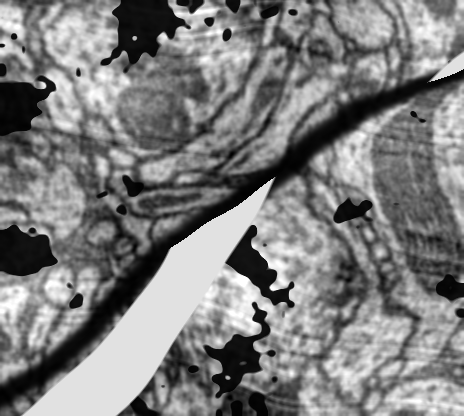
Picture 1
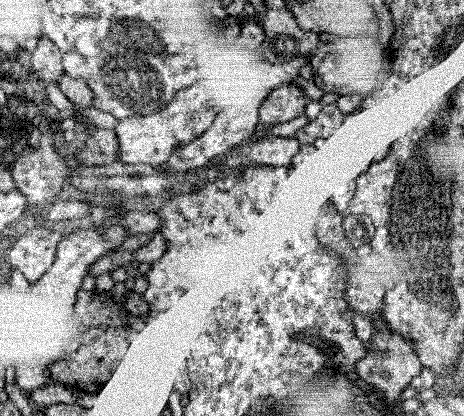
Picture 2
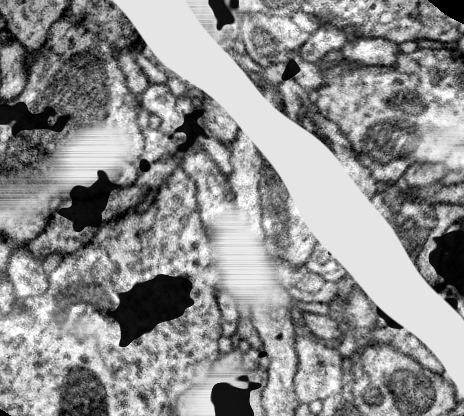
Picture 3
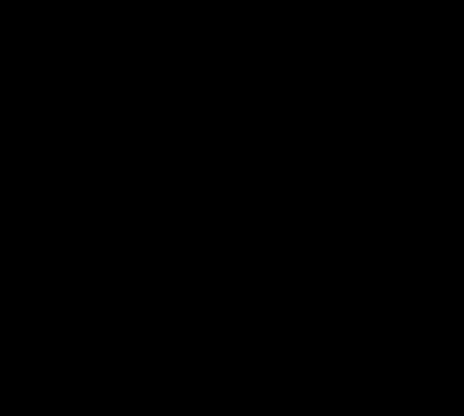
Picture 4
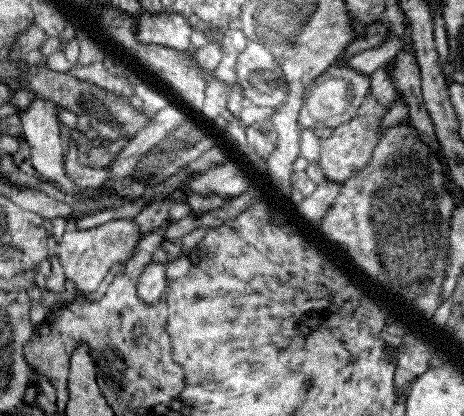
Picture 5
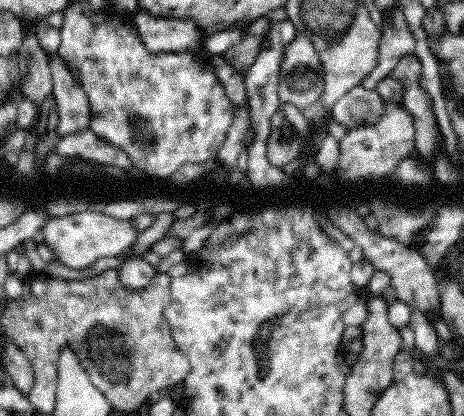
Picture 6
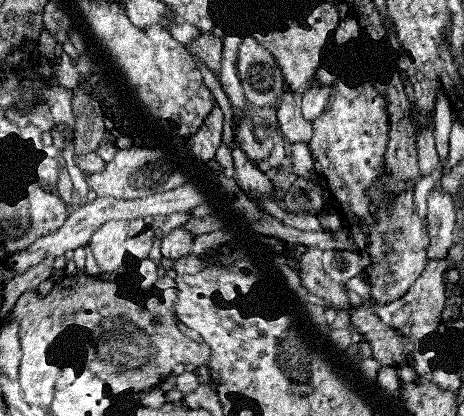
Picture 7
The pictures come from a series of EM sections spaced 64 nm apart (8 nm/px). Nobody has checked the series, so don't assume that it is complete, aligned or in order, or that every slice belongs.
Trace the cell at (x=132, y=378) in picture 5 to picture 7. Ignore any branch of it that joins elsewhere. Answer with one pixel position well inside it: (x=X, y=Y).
(x=132, y=332)

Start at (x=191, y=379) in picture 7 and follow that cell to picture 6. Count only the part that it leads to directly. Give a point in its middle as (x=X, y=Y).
(x=163, y=411)

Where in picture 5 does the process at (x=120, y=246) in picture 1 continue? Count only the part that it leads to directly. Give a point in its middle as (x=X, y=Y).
(x=200, y=203)

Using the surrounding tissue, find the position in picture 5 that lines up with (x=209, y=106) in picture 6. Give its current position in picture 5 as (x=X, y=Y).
(x=185, y=86)

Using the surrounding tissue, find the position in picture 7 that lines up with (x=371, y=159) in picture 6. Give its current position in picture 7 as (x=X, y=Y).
(x=345, y=156)

